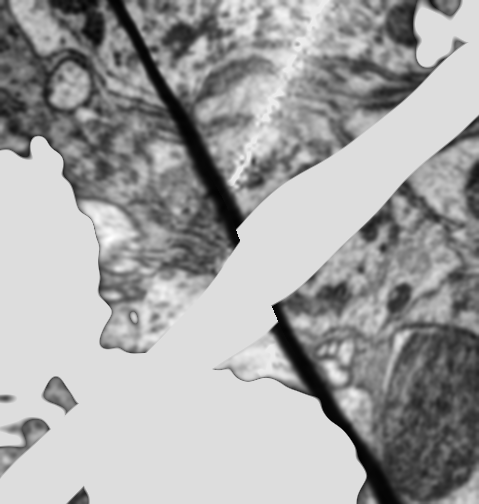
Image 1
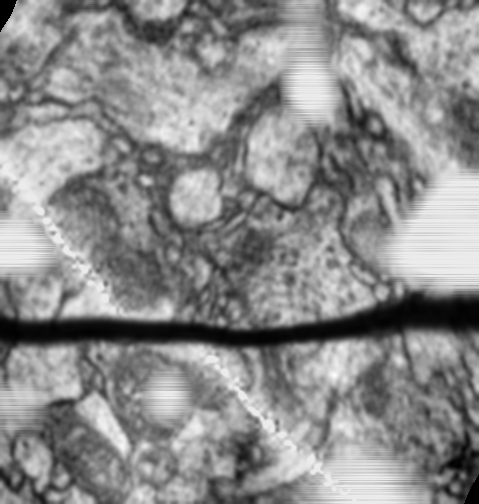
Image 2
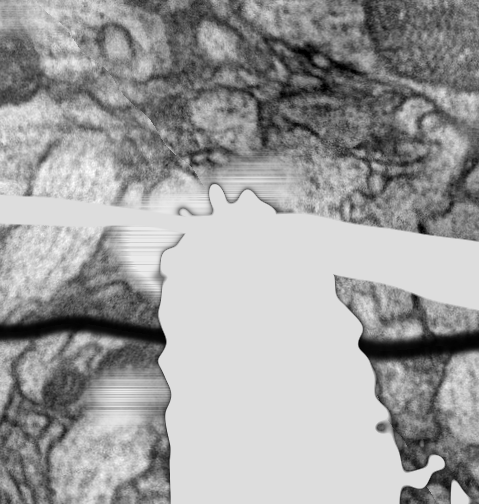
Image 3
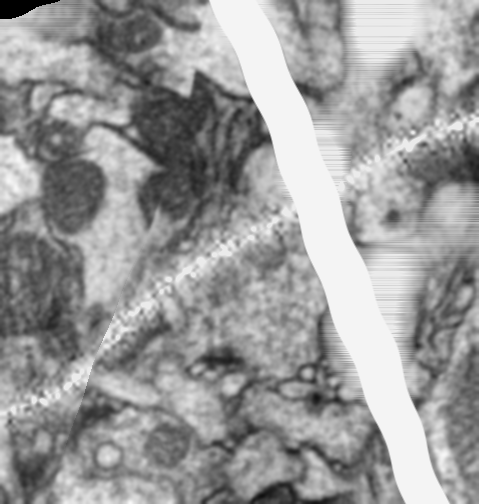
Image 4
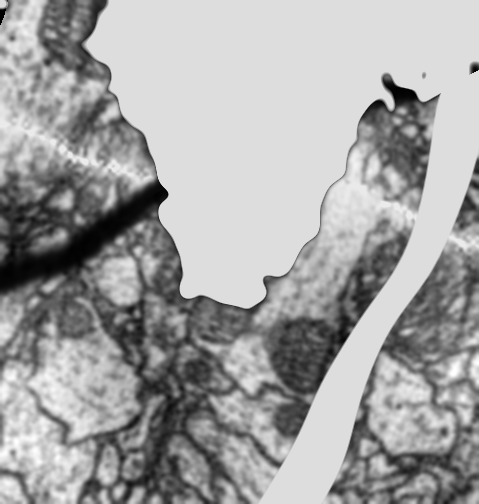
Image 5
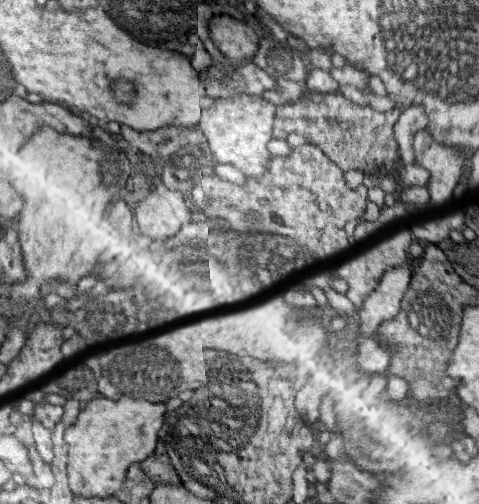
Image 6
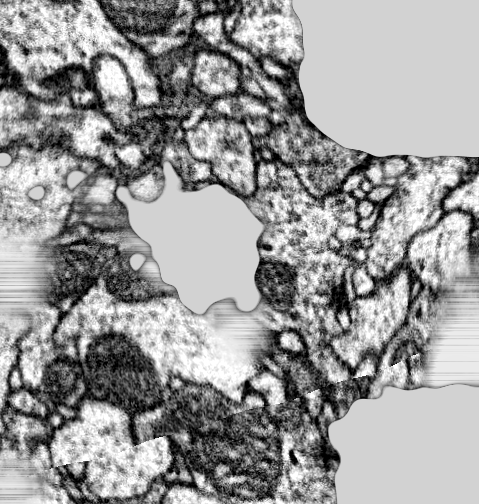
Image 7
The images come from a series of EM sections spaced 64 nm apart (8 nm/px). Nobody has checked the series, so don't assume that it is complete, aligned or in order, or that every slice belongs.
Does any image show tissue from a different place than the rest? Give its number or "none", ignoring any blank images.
1

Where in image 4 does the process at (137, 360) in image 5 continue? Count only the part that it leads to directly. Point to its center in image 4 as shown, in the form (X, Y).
(239, 134)

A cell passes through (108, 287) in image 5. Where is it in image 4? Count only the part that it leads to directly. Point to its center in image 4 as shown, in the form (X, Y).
(270, 177)

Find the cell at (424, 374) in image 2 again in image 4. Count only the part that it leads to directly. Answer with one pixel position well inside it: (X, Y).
(260, 462)

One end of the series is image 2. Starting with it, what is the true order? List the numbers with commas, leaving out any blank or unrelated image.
2, 4, 7, 3, 6, 5

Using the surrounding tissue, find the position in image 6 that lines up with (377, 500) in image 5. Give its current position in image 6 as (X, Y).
(21, 423)

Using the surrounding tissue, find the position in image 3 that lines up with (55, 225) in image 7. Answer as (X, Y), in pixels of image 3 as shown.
(85, 260)

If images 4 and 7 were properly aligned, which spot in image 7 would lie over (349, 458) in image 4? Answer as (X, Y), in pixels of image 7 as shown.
(461, 168)

